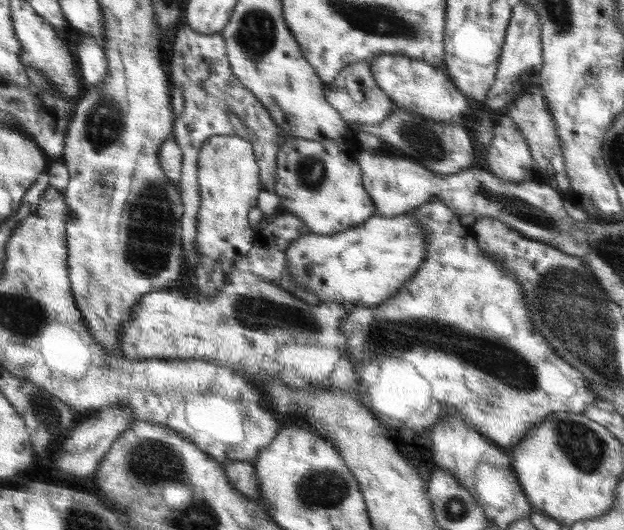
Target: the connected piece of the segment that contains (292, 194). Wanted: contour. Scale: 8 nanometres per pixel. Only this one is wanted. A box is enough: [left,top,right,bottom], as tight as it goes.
[275,136,376,236]

